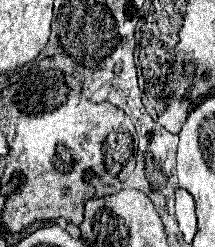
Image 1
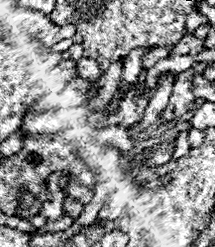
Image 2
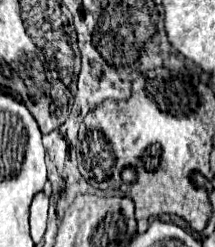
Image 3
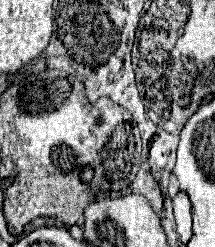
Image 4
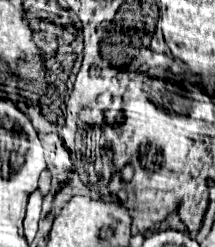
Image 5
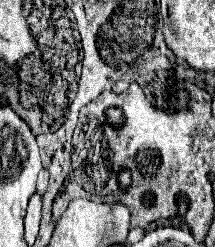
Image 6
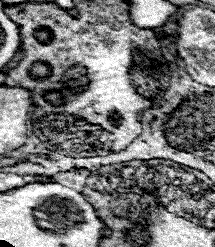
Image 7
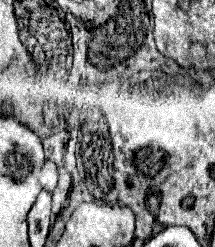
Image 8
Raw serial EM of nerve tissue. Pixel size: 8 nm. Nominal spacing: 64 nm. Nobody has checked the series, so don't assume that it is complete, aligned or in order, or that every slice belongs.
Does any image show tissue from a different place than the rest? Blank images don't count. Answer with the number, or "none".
2

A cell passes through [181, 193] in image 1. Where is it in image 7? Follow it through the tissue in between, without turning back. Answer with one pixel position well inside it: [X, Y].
[3, 181]

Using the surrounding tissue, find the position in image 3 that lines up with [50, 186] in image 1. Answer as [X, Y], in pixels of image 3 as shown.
[164, 183]

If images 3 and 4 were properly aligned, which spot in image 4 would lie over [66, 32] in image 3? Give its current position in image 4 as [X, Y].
[145, 29]

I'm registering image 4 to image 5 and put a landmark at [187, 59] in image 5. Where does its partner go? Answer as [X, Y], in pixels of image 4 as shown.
[23, 59]

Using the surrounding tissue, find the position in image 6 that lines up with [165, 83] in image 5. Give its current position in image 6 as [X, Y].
[166, 84]

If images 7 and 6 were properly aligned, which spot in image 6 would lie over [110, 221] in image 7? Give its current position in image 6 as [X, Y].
[12, 103]

